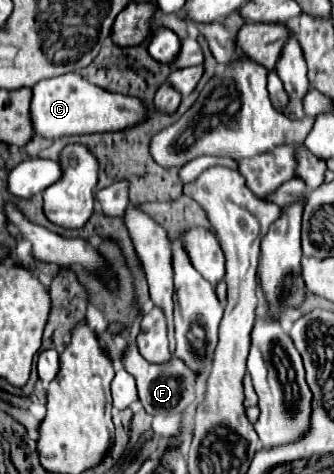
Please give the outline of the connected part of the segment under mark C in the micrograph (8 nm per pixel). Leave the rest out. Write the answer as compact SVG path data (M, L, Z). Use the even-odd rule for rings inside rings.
M63 74L57 78L41 80L33 86L31 116L35 134L45 138L61 138L71 134L117 132L133 128L147 120L147 106L139 98L105 92L79 74Z

